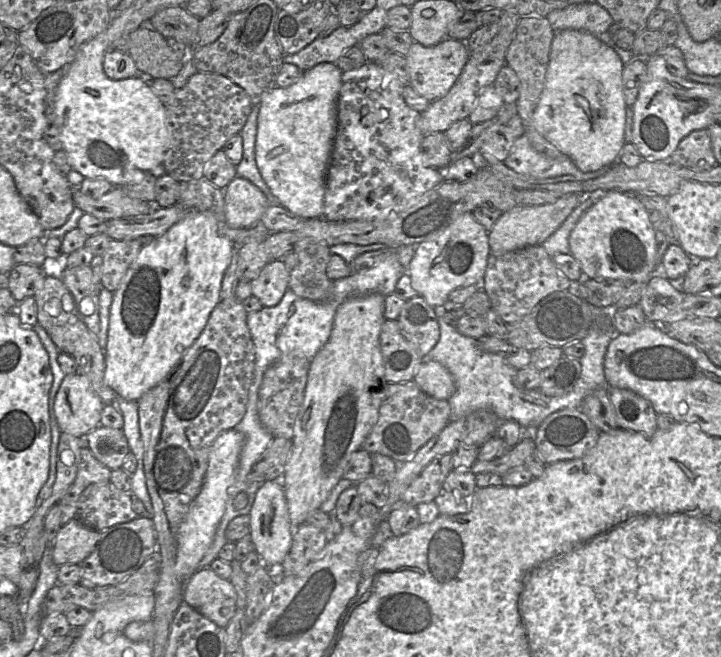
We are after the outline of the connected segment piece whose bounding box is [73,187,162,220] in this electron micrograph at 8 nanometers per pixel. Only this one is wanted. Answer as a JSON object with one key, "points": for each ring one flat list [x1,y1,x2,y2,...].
{"points":[[113,187,100,198,89,197,79,188,75,188,73,189,73,202,76,208,80,208,85,214,101,220,146,215,162,208,156,201,129,197,121,187]]}

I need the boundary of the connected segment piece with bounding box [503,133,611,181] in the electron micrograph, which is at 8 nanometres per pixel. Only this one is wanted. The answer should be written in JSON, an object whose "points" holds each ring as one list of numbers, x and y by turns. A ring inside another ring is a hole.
{"points":[[525,133,516,139,503,163,516,173,535,179,569,175,579,181,594,179,611,167,605,166,597,171,582,172,568,156,552,159,537,152]]}

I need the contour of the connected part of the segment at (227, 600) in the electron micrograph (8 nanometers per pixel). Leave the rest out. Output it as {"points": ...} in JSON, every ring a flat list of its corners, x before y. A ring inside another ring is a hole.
{"points":[[210,568,198,569,186,580,183,601,223,628,237,610,234,586]]}

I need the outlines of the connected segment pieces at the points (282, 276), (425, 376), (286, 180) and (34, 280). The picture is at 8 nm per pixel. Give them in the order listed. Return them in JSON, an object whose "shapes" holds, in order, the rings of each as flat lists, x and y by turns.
{"shapes":[[[272,260,251,280,251,293,264,307,273,307,289,288,289,279,290,271,283,260]],[[423,358,413,381,423,392,438,400,448,400,456,389,453,376,441,363]],[[320,63,304,71,295,84,286,88,275,87,267,92,259,104,255,142,257,167,281,206,303,219,317,218,323,214,327,172,337,131,337,100,342,73,335,63]],[[16,264,7,275,7,289,16,302,33,297,46,277,42,267,28,264]]]}

